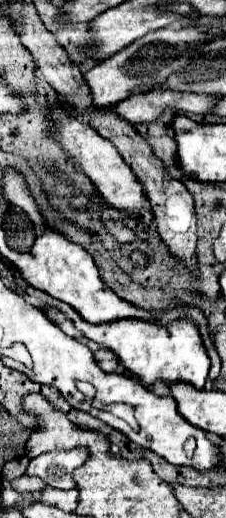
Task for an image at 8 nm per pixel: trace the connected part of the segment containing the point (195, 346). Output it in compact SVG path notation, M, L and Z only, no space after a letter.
M26 286L26 294L40 298L46 306L56 306L60 312L64 312L68 318L72 318L76 328L86 338L98 342L100 346L110 348L118 356L118 360L124 364L124 368L130 370L132 374L136 374L146 386L154 384L156 380L164 380L164 382L188 382L188 384L194 384L196 388L204 388L208 368L210 368L210 358L202 344L200 330L192 320L180 318L166 326L162 326L158 322L138 320L138 318L112 320L112 322L104 322L104 324L88 324L72 306L68 306L60 300L54 300L50 294L44 294L42 290Z

